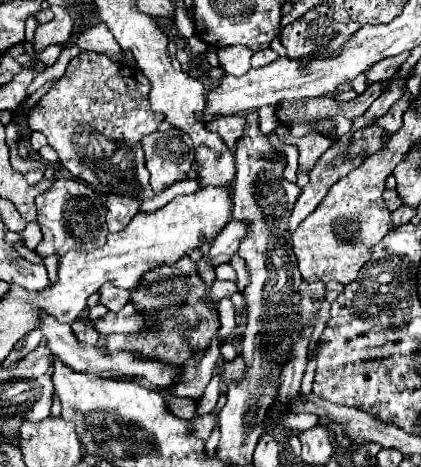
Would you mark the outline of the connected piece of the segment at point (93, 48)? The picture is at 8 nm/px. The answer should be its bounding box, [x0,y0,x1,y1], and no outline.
[76,22,120,60]

